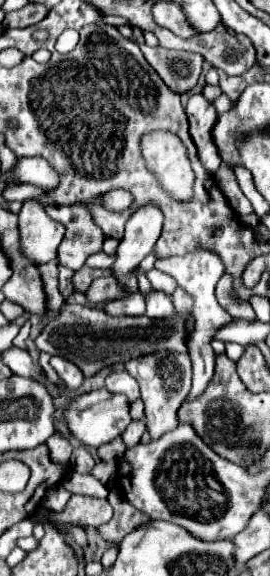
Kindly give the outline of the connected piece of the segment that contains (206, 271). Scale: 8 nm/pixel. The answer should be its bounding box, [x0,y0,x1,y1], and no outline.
[155,249,235,401]

